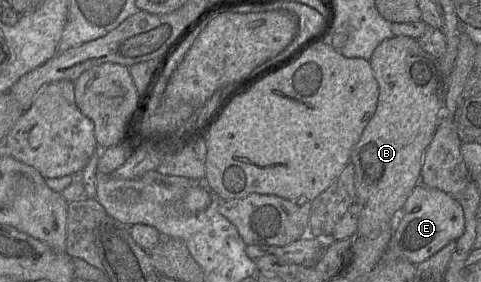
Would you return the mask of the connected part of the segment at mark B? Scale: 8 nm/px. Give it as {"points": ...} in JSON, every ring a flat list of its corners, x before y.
{"points":[[394,36,384,40,374,50,369,63,379,85,377,109,350,156,355,168,355,203,361,207,357,235,365,237,382,224,395,222,413,189,420,184,424,154,442,115,446,91,446,76,439,59,424,51,413,38]]}

